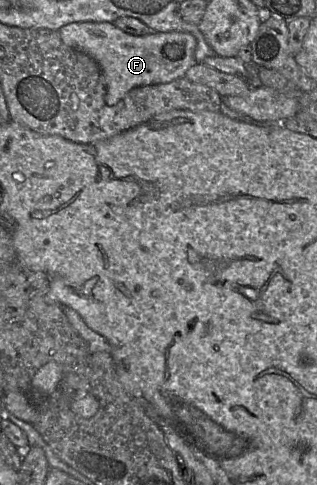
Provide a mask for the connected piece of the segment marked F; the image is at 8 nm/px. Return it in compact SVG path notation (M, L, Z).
M74 22L57 31L65 45L87 54L97 62L106 82L105 102L108 105L116 104L134 88L169 83L175 79L183 78L187 70L197 64L195 59L197 41L190 33L153 32L135 36L120 30L109 22Z

